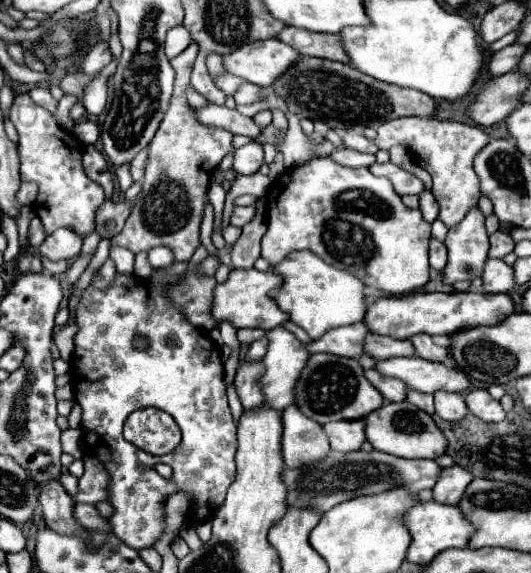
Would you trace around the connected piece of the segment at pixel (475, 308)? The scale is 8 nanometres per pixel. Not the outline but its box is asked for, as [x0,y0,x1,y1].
[365,292,515,338]

